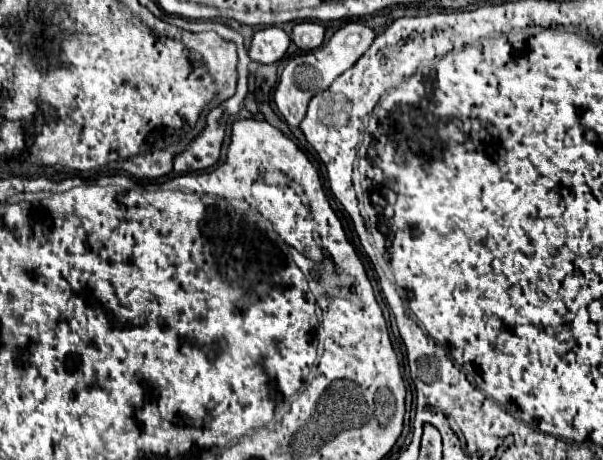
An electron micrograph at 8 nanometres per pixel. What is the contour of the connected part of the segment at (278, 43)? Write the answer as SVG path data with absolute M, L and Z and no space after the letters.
M271 26L259 30L251 44L251 60L255 60L257 64L273 64L287 52L289 44L291 40L283 28Z

